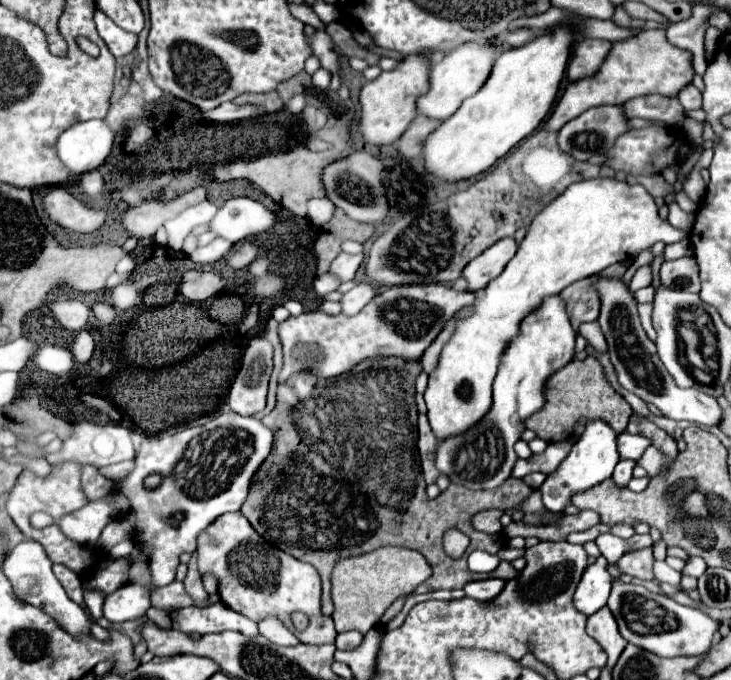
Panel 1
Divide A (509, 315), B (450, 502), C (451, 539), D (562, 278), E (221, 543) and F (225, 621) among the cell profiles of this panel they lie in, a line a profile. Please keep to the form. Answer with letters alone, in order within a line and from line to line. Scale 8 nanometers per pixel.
A D
B
C
E
F

